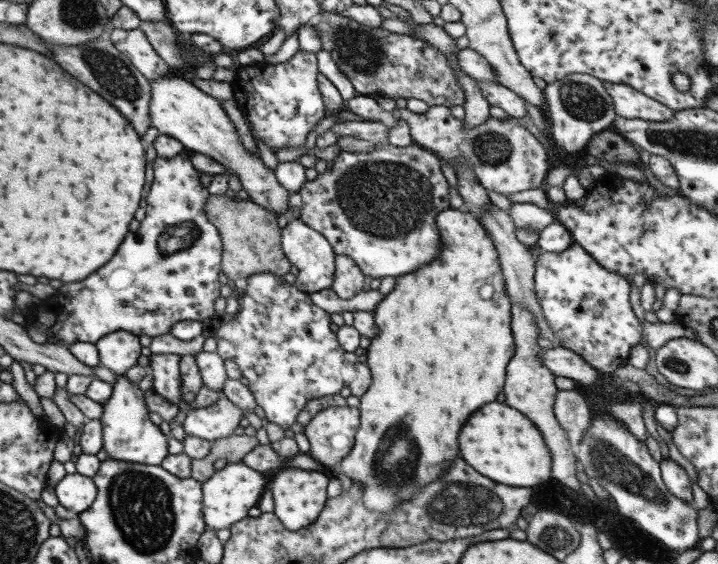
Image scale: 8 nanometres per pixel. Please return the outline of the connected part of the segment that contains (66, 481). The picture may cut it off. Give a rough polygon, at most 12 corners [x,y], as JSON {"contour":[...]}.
{"contour":[[67,474],[55,486],[59,504],[80,514],[98,489],[89,476]]}

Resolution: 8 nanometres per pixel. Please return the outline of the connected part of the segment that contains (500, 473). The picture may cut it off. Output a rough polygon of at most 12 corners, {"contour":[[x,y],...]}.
{"contour":[[492,402],[460,430],[482,476],[530,487],[552,478],[540,430]]}

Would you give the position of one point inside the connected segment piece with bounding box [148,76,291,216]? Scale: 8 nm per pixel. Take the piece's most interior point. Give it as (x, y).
(178, 109)

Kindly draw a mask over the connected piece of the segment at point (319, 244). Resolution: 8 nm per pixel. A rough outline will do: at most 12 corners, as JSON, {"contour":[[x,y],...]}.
{"contour":[[300,218],[281,231],[298,268],[295,285],[309,294],[331,288],[333,246]]}

